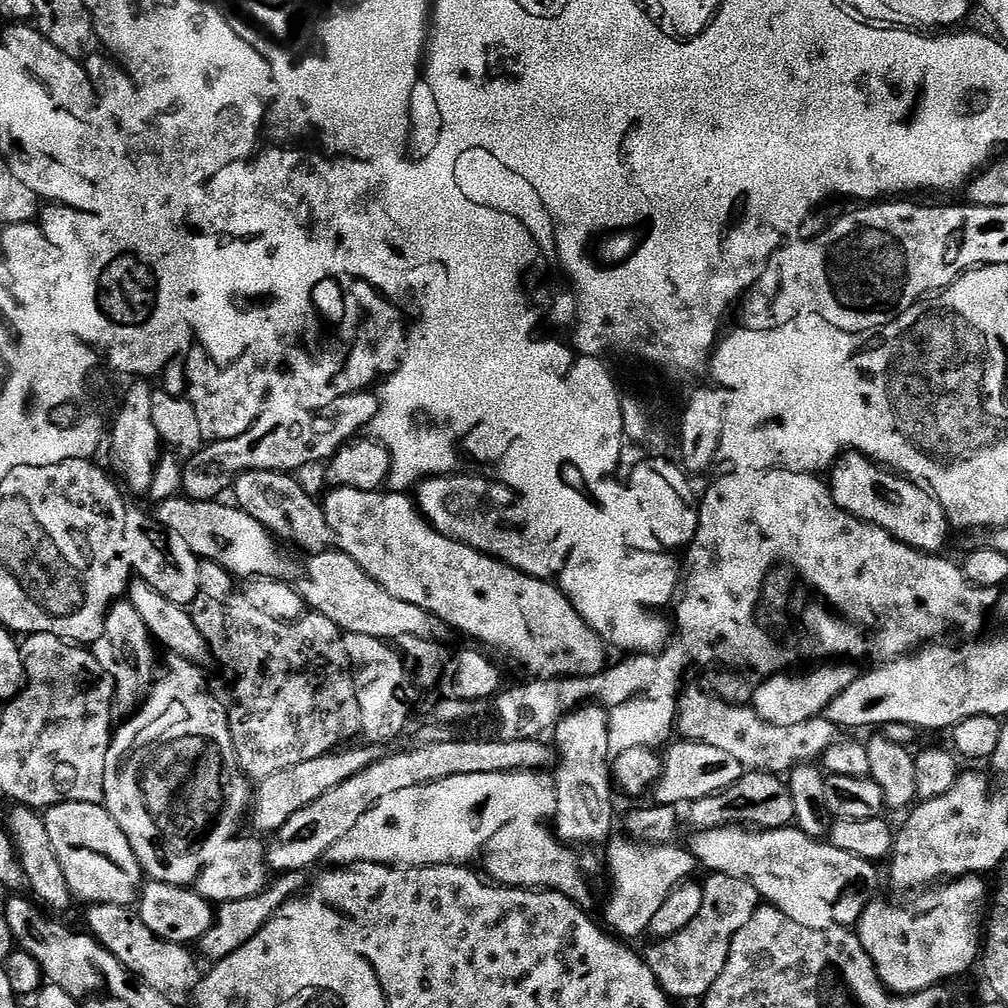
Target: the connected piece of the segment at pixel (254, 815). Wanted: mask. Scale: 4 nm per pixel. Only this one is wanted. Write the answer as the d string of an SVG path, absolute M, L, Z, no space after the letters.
M365 746L366 748L341 747L339 750L330 751L325 756L310 758L300 764L290 765L278 773L270 774L269 777L261 779L254 792L254 807L250 812L250 824L257 828L257 833L269 832L275 834L298 810L310 806L326 790L334 786L340 786L346 782L346 778L352 778L362 770L369 768L371 764L380 759L382 752L379 747Z

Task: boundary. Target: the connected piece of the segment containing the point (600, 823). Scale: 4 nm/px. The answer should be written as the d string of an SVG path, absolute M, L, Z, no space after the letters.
M590 704L565 715L553 729L557 756L557 768L552 774L555 782L554 830L567 844L602 844L613 835L614 782L611 775L609 724L609 711L601 705Z

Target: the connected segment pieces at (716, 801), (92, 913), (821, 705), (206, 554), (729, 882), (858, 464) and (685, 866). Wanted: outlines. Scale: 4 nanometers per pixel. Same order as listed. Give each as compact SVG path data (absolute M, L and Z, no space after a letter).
M745 771L743 778L726 790L700 800L689 800L679 809L680 816L696 830L721 826L789 827L796 818L796 802L793 793L776 780L779 779L775 775L763 771Z
M99 901L89 907L91 909L88 912L88 924L97 938L103 943L101 945L105 948L105 951L112 952L124 964L125 968L137 974L146 983L158 990L169 994L177 994L176 992L191 993L199 984L202 975L202 968L197 965L198 962L195 956L190 952L192 950L187 945L178 944L173 940L166 940L158 936L144 923L133 907L131 909L126 905L119 901Z
M824 662L813 672L787 672L769 675L762 684L755 687L752 701L754 709L767 722L797 726L798 724L821 714L827 713L830 702L842 694L842 690L850 687L861 674L859 667L855 668L852 662Z
M179 494L163 501L156 516L166 530L182 534L198 557L217 563L235 577L262 575L283 579L286 558L272 532L240 507L222 503L220 500L192 500Z
M713 872L707 878L709 880L703 881L702 884L704 901L702 910L698 910L698 918L694 918L694 922L690 922L686 930L678 930L673 936L663 937L657 943L660 945L657 946L656 953L650 956L653 972L663 985L664 991L672 998L677 998L676 996L703 998L708 995L710 986L718 982L718 974L722 974L726 966L730 954L730 942L734 942L734 934L738 934L738 930L742 930L742 926L746 926L746 922L754 918L757 908L762 904L760 892L745 876L735 876L730 872Z
M849 450L832 465L830 487L836 505L869 523L887 529L899 540L923 552L939 553L948 540L949 509L923 483L897 474L861 451Z
M627 835L618 836L609 839L606 844L612 897L604 912L608 915L609 929L615 930L621 937L632 938L628 936L640 936L648 932L650 921L654 914L658 914L662 902L666 902L668 895L693 875L692 871L698 868L698 861L687 847L684 849L672 844L676 842L645 842Z

